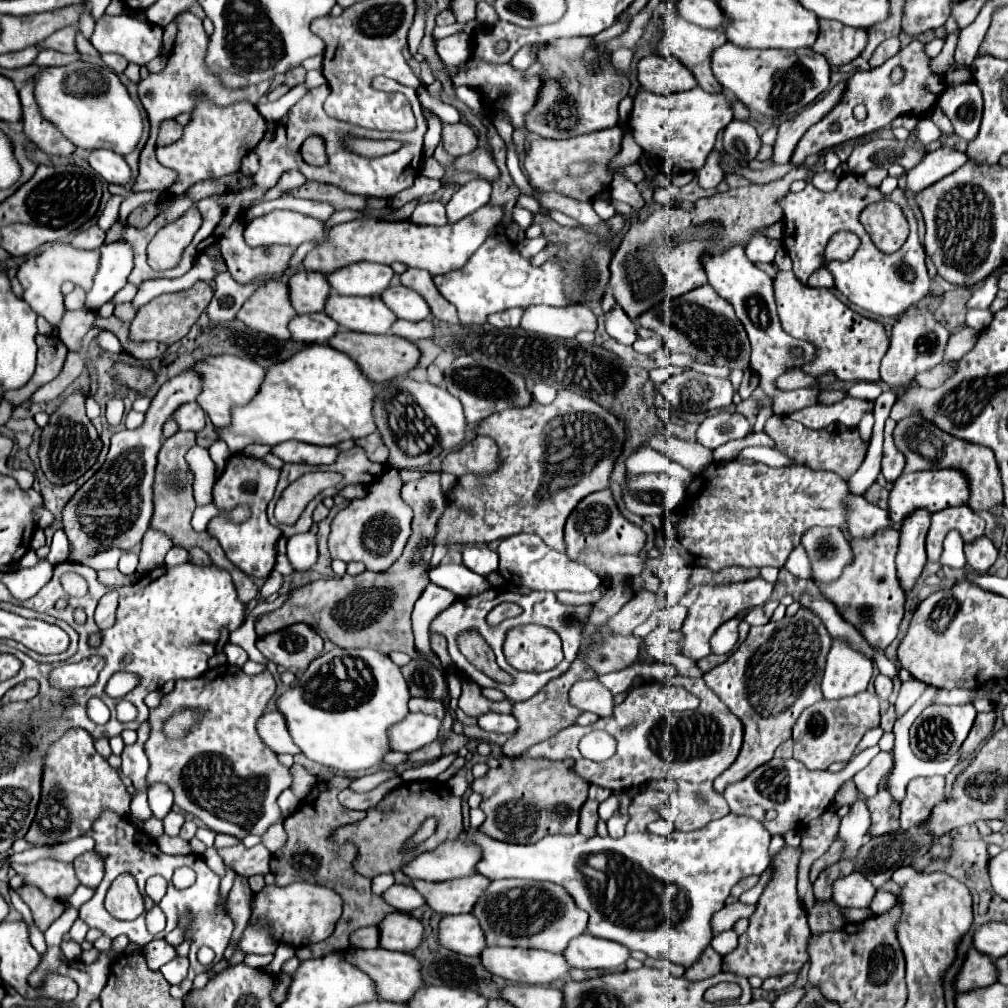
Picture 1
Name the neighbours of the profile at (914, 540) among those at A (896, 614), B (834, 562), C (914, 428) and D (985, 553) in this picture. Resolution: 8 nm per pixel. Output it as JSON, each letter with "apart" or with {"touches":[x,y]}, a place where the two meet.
{"A":{"touches":[895,563]},"B":"apart","C":"apart","D":"apart"}

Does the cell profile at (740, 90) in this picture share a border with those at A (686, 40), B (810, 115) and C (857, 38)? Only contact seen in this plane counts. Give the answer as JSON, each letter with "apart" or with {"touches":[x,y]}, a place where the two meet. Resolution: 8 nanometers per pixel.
{"A":{"touches":[711,68]},"B":{"touches":[798,111]},"C":{"touches":[822,55]}}

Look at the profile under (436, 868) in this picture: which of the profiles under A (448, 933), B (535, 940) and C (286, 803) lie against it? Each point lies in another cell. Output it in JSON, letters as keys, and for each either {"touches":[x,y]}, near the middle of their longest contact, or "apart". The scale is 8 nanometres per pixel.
{"A":"apart","B":"apart","C":"apart"}

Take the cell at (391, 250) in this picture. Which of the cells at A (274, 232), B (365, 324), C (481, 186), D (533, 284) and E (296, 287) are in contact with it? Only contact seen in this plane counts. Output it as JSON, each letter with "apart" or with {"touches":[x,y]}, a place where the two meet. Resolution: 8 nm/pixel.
{"A":{"touches":[325,241]},"B":"apart","C":{"touches":[468,215]},"D":{"touches":[465,262]},"E":{"touches":[315,271]}}

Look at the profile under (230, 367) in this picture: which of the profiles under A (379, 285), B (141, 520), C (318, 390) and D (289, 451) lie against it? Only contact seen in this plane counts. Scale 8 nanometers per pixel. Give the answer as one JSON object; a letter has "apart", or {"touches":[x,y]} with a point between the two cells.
{"A":"apart","B":{"touches":[201,381]},"C":{"touches":[242,404]},"D":"apart"}

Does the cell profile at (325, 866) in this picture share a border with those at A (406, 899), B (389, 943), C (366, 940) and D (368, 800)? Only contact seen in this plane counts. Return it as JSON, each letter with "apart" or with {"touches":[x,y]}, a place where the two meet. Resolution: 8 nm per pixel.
{"A":{"touches":[387,903]},"B":{"touches":[383,916]},"C":{"touches":[357,930]},"D":{"touches":[346,807]}}

